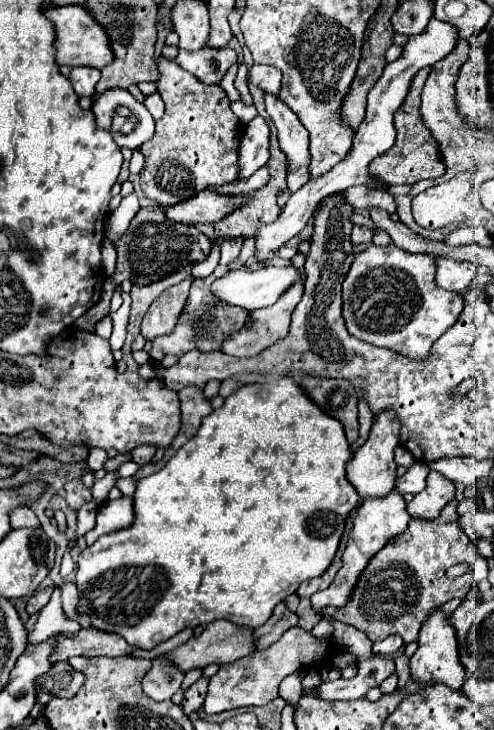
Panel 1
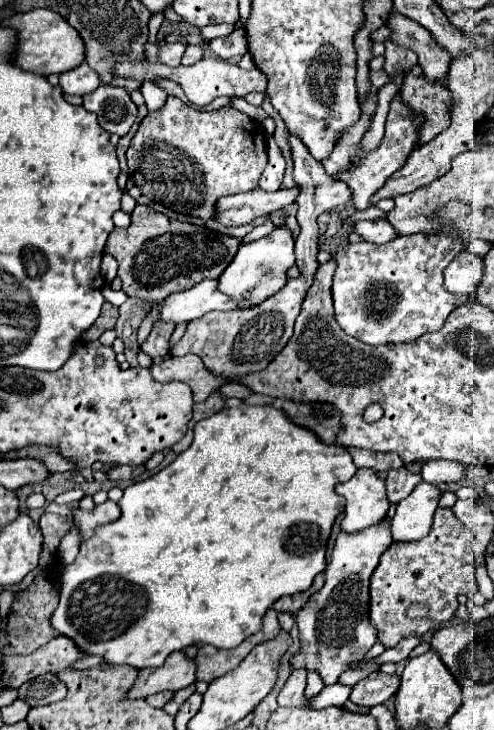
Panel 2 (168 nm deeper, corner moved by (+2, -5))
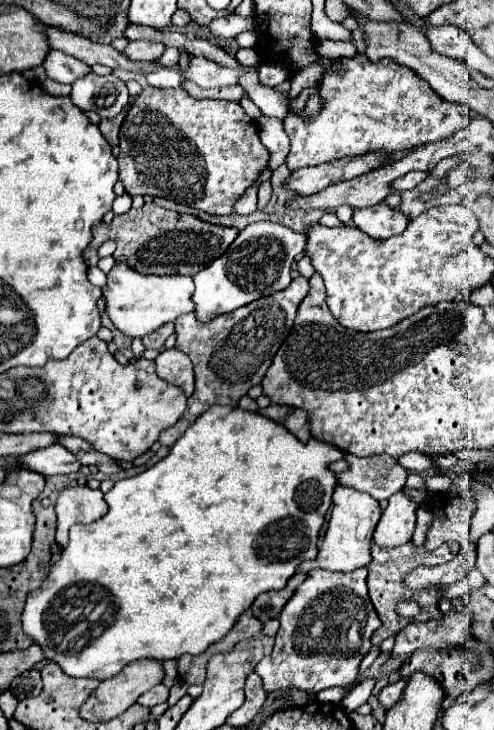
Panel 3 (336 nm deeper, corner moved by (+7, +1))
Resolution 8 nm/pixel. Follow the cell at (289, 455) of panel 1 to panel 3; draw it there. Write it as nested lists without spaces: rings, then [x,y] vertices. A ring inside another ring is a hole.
[[[210,406],[186,432],[176,444],[172,446],[170,454],[148,468],[146,472],[138,474],[136,478],[126,478],[114,484],[114,488],[104,496],[110,510],[106,516],[94,520],[86,526],[72,526],[70,528],[70,544],[62,552],[60,560],[52,566],[50,576],[46,582],[28,594],[26,606],[22,612],[22,626],[34,642],[38,642],[46,654],[46,660],[54,660],[60,668],[70,676],[86,676],[106,680],[114,674],[122,672],[126,664],[140,660],[140,658],[154,658],[154,660],[170,660],[180,658],[182,654],[200,654],[214,642],[222,640],[238,622],[240,614],[246,612],[252,602],[268,590],[282,590],[286,582],[298,572],[304,560],[314,560],[318,556],[316,538],[320,526],[324,524],[324,516],[332,504],[332,492],[338,484],[336,474],[330,470],[330,462],[344,460],[344,452],[326,446],[314,438],[302,444],[294,434],[290,434],[282,424],[258,414],[242,410],[240,406]]]

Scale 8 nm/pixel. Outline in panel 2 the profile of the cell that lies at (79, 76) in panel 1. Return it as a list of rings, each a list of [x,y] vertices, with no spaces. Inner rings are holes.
[[[79,64],[79,68],[73,68],[71,72],[59,74],[59,86],[63,88],[65,94],[87,94],[93,92],[101,84],[101,78],[89,64]]]

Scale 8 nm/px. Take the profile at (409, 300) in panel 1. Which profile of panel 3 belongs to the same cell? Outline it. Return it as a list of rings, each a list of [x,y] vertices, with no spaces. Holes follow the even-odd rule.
[[[434,206],[410,220],[404,234],[392,236],[388,240],[374,240],[368,234],[360,232],[356,226],[336,226],[328,228],[314,224],[308,228],[306,254],[312,256],[316,272],[322,274],[326,284],[326,304],[332,316],[346,328],[356,332],[376,332],[382,328],[392,328],[410,314],[420,312],[426,306],[432,306],[442,300],[454,300],[458,296],[456,286],[448,280],[446,268],[448,262],[466,250],[472,234],[478,230],[476,216],[464,206]]]

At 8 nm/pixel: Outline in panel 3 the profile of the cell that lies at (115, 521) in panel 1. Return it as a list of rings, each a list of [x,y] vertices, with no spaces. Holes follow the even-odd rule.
[[[66,488],[56,502],[58,514],[58,532],[56,542],[64,548],[68,544],[68,530],[74,524],[90,524],[108,512],[104,494],[100,490],[84,488]]]

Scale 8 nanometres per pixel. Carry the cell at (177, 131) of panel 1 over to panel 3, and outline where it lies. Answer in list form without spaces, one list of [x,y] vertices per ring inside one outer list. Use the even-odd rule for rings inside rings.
[[[148,86],[134,100],[120,128],[120,156],[118,156],[120,180],[130,196],[134,194],[164,196],[214,216],[234,214],[238,198],[258,178],[258,174],[264,170],[270,158],[270,152],[260,142],[258,128],[252,124],[254,120],[242,110],[238,102],[194,100],[182,88],[152,90],[152,86]]]

